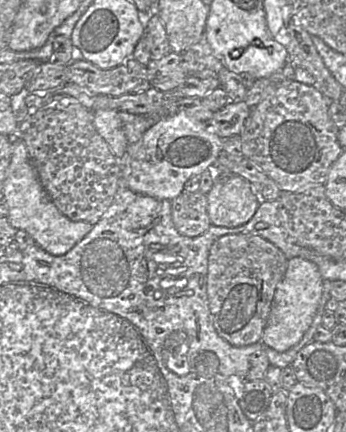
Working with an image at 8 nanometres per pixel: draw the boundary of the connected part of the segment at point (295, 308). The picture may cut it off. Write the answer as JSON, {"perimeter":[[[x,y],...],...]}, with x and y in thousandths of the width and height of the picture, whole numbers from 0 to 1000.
{"perimeter":[[[873,595],[832,602],[821,641],[801,660],[754,792],[821,815],[853,801],[896,757],[931,685],[934,644],[919,616]]]}

